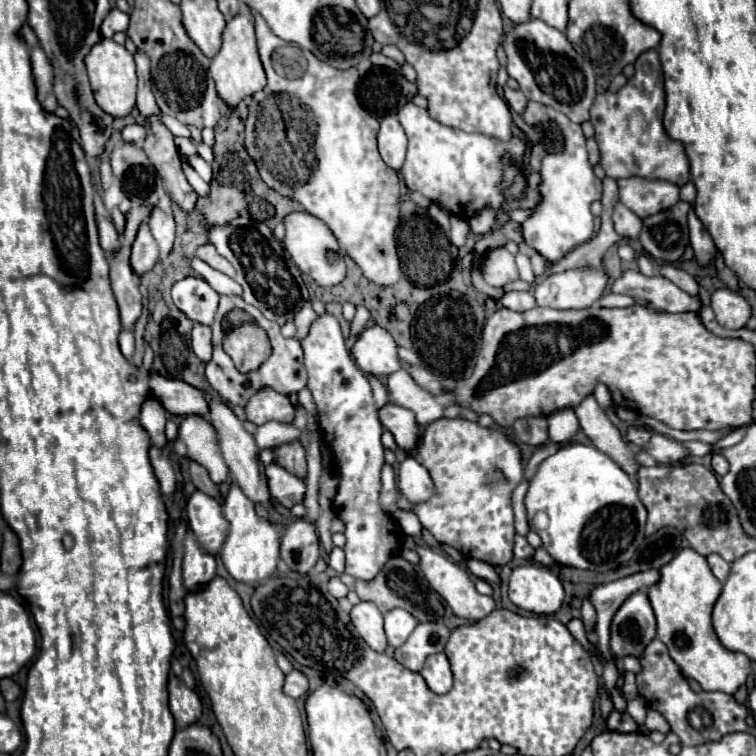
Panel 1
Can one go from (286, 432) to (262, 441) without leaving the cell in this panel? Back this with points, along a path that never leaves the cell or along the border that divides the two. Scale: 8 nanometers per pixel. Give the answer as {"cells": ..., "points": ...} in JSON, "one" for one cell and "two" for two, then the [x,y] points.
{"cells":"one","points":[[274,432]]}

